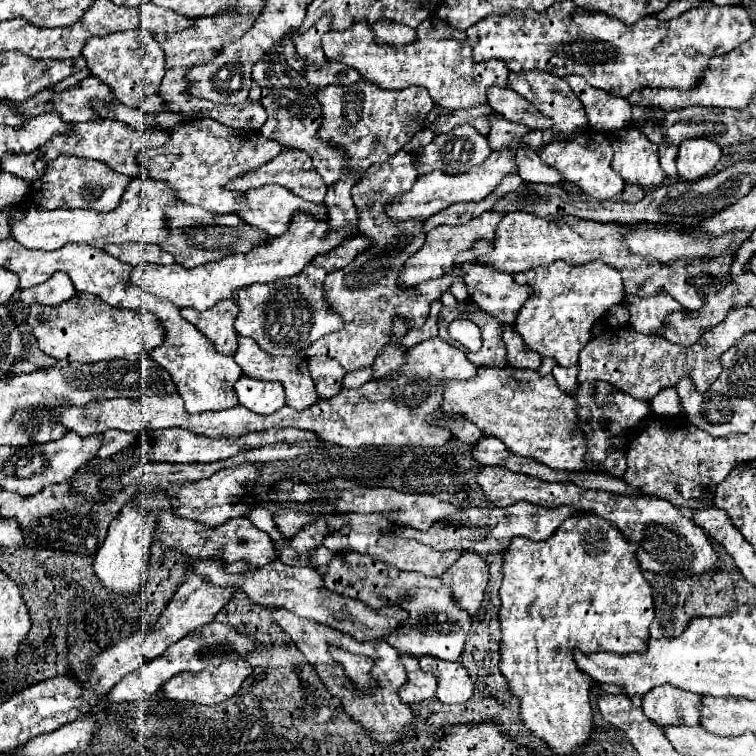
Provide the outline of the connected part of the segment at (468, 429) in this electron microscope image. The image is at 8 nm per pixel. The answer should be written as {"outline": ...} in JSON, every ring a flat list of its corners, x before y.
{"outline":[[435,421,435,423,451,429,455,439,459,439,463,443,469,443,469,445,475,445,477,439,483,437,479,427,475,427,471,421]]}

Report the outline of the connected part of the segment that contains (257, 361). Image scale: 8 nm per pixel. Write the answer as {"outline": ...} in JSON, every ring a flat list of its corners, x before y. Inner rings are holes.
{"outline":[[239,337,239,349,235,353,235,361,239,363,239,367,243,369,243,373,247,377,283,383,285,395,287,395,287,405,297,409,297,411,311,407,317,399,315,385,313,385,313,379,311,379,309,369,307,369,307,359,303,359,303,357,269,357,253,339]]}

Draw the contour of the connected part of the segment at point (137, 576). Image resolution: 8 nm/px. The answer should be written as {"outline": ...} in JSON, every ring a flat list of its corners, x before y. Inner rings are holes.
{"outline":[[129,501,121,513,111,521,107,537,101,549,95,555,95,575,99,577,101,585,111,593,121,593,125,597,133,597,141,591,145,581,145,569,149,561,149,547,153,543,153,527,155,517,141,513,141,505]]}

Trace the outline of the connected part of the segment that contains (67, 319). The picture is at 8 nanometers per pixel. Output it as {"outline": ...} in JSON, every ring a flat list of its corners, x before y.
{"outline":[[77,293,59,307,33,303,27,323,33,327,33,335,37,337,41,351,69,363,95,363,115,359,135,361,143,353,151,353,155,347,159,347,167,333,155,315,111,307,91,293]]}

